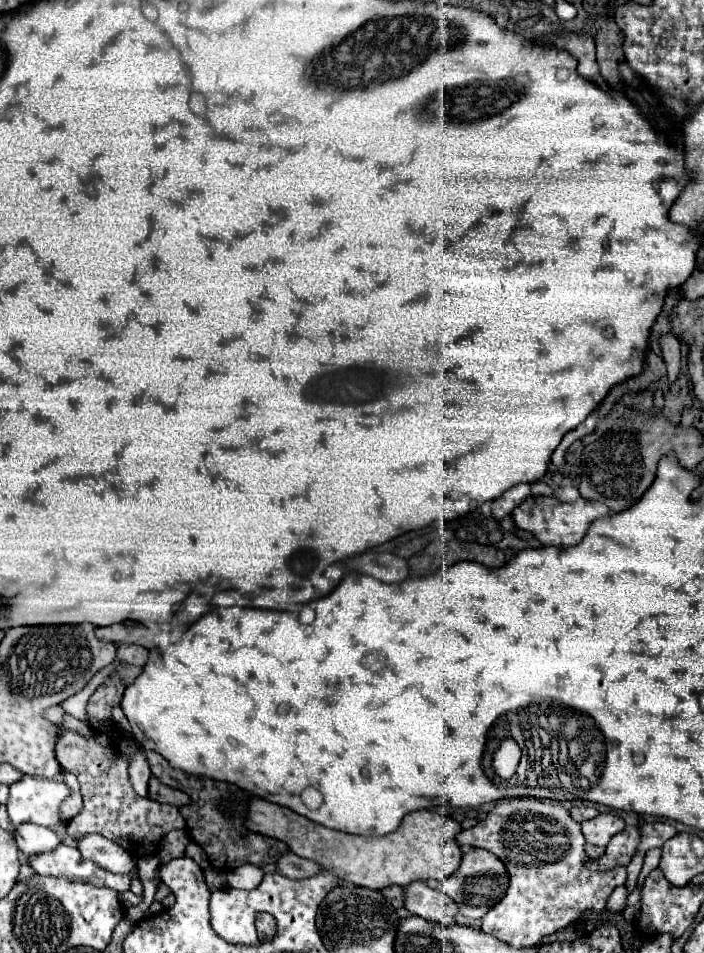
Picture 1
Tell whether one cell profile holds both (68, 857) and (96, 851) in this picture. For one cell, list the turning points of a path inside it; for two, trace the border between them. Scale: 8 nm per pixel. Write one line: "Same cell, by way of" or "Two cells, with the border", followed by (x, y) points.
Two cells, with the border (77, 847), (84, 858), (92, 860), (92, 862), (95, 862), (100, 868), (103, 868), (105, 871), (116, 874), (133, 874)

